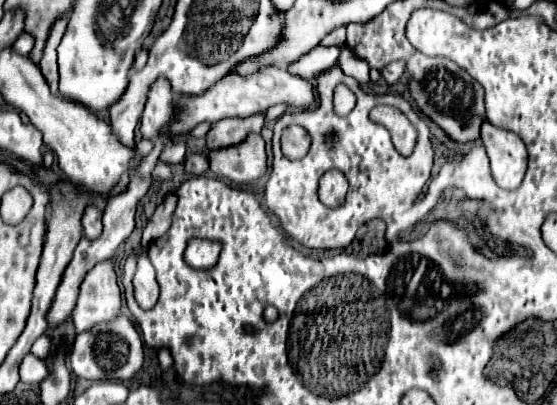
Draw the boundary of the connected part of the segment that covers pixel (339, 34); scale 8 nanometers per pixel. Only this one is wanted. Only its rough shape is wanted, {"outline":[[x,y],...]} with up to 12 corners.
{"outline":[[345,26],[321,40],[323,46],[345,44]]}

